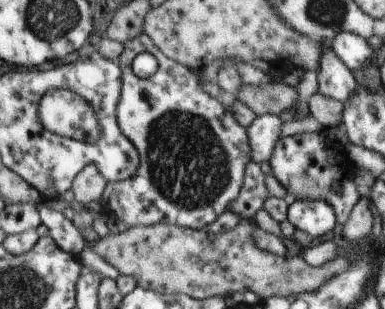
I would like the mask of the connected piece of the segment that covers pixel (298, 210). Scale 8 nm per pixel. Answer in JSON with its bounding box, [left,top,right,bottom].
[287,200,334,238]

